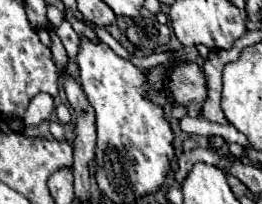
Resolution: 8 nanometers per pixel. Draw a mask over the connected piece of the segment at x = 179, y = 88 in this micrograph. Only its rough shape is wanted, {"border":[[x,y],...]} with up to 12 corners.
{"border":[[178,63],[166,91],[200,115],[206,77],[196,63]]}

